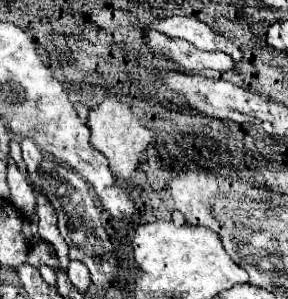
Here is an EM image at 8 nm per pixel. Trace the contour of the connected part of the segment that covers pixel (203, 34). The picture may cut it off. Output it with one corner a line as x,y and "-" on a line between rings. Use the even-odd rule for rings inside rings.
154,17
148,25
150,29
156,29
172,39
184,39
198,47
200,51
222,51
230,55
234,61
240,61
244,55
242,51
228,41
226,37
214,33
206,23
196,21
192,17

